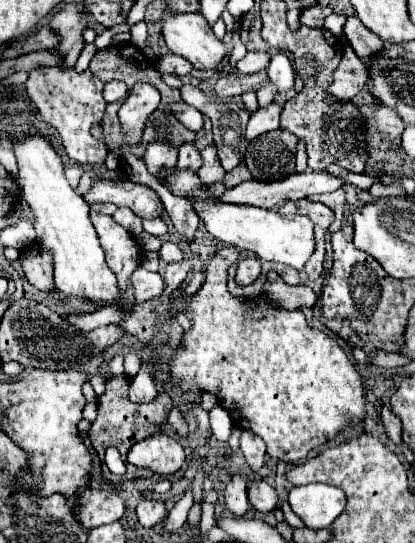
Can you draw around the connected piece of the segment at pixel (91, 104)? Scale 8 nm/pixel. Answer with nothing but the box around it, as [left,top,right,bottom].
[25,67,107,165]

